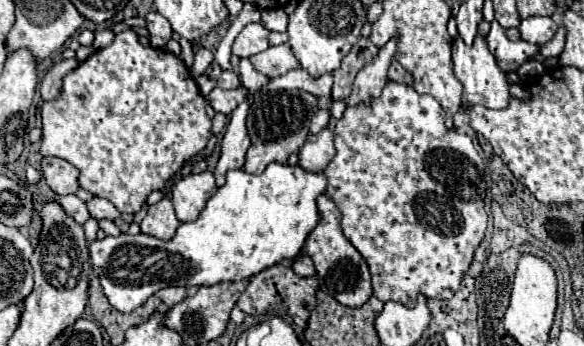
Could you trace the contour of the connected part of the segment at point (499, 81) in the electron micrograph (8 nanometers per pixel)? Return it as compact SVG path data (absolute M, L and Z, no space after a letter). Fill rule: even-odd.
M477 35L471 45L465 45L461 37L453 39L453 73L463 85L463 105L485 105L489 109L507 109L511 95L509 95L509 79L507 71L503 71L495 59L495 55L489 51L487 39L483 35Z

